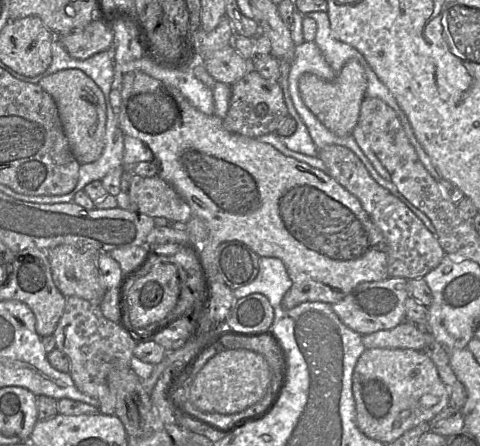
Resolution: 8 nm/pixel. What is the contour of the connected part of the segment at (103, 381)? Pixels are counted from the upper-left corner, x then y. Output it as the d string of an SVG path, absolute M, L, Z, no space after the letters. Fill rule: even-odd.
M71 296L66 298L64 312L53 333L55 347L70 361L69 374L76 388L99 401L99 411L104 415L115 413L115 397L111 395L107 376L112 361L130 361L136 342L122 329L120 323L106 319L99 305Z

